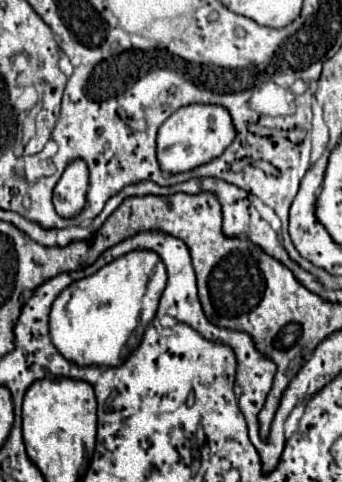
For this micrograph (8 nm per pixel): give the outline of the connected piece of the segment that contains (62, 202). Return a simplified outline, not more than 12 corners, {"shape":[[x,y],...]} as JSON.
{"shape":[[71,162],[53,192],[61,218],[77,216],[87,202],[89,170]]}

